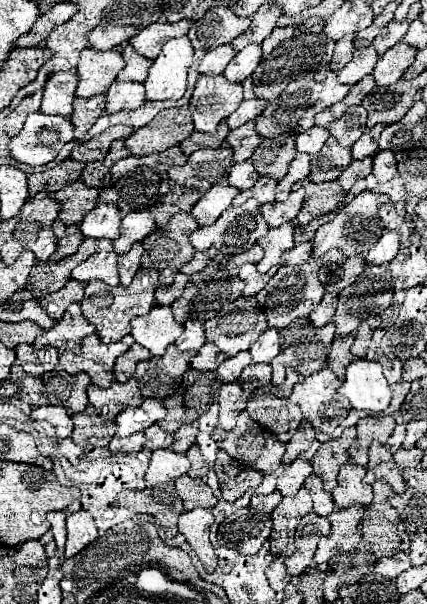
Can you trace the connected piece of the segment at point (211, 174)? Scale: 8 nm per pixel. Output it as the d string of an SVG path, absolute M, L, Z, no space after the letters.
M223 143L217 149L197 149L191 153L191 157L197 159L189 159L183 167L171 167L169 179L185 185L189 189L199 191L201 195L215 183L225 183L227 181L227 173L233 165L231 161L231 147L227 143Z

